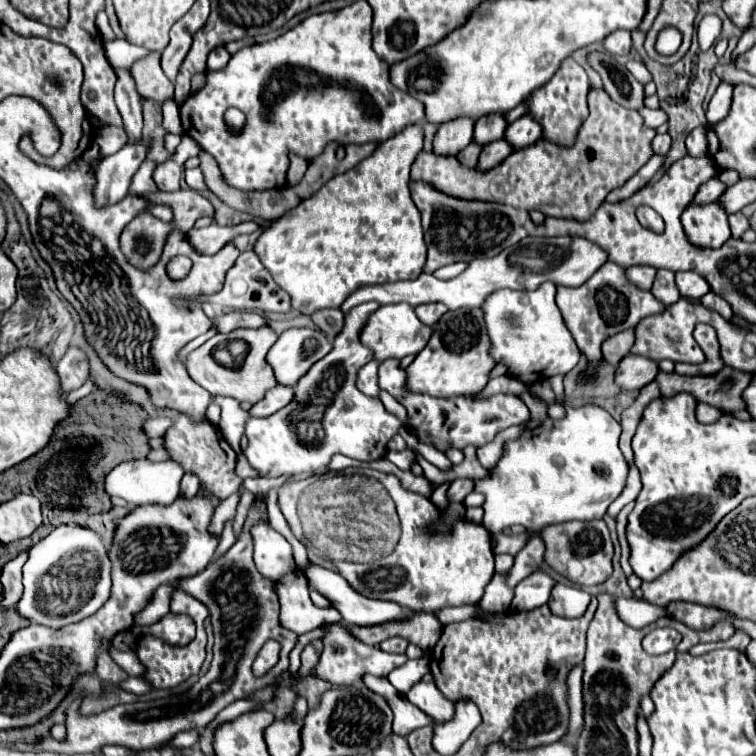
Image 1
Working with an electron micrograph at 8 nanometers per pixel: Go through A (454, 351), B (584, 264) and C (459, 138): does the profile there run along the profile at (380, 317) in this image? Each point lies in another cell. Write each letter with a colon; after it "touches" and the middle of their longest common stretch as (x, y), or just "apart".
A: touches (427, 342)
B: touches (398, 302)
C: apart

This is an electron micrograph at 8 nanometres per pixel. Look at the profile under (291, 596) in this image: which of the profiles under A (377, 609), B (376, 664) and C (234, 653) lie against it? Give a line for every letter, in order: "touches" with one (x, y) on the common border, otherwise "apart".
A: touches (337, 611)
B: touches (331, 622)
C: touches (279, 613)

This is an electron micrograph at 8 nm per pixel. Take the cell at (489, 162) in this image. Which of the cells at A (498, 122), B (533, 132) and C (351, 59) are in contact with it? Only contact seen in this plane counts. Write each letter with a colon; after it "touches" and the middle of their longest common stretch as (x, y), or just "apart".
A: touches (492, 141)
B: touches (509, 143)
C: apart

